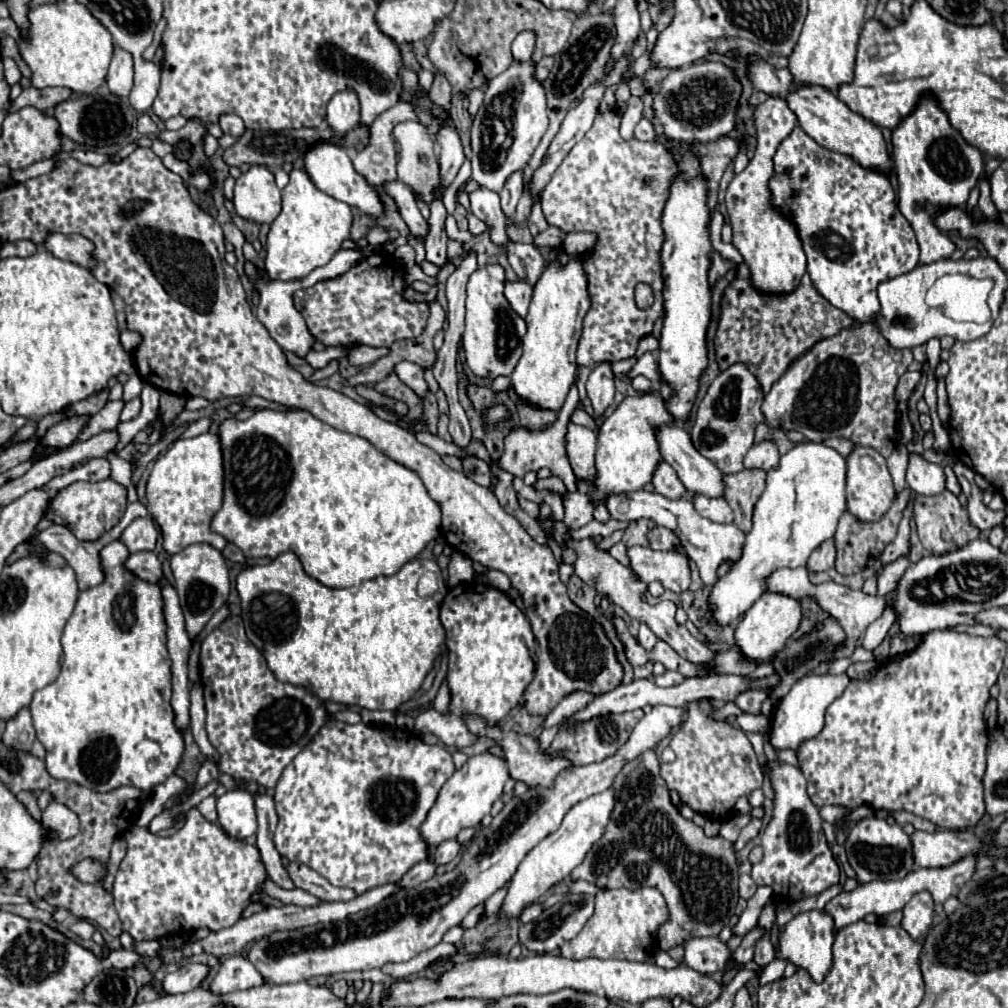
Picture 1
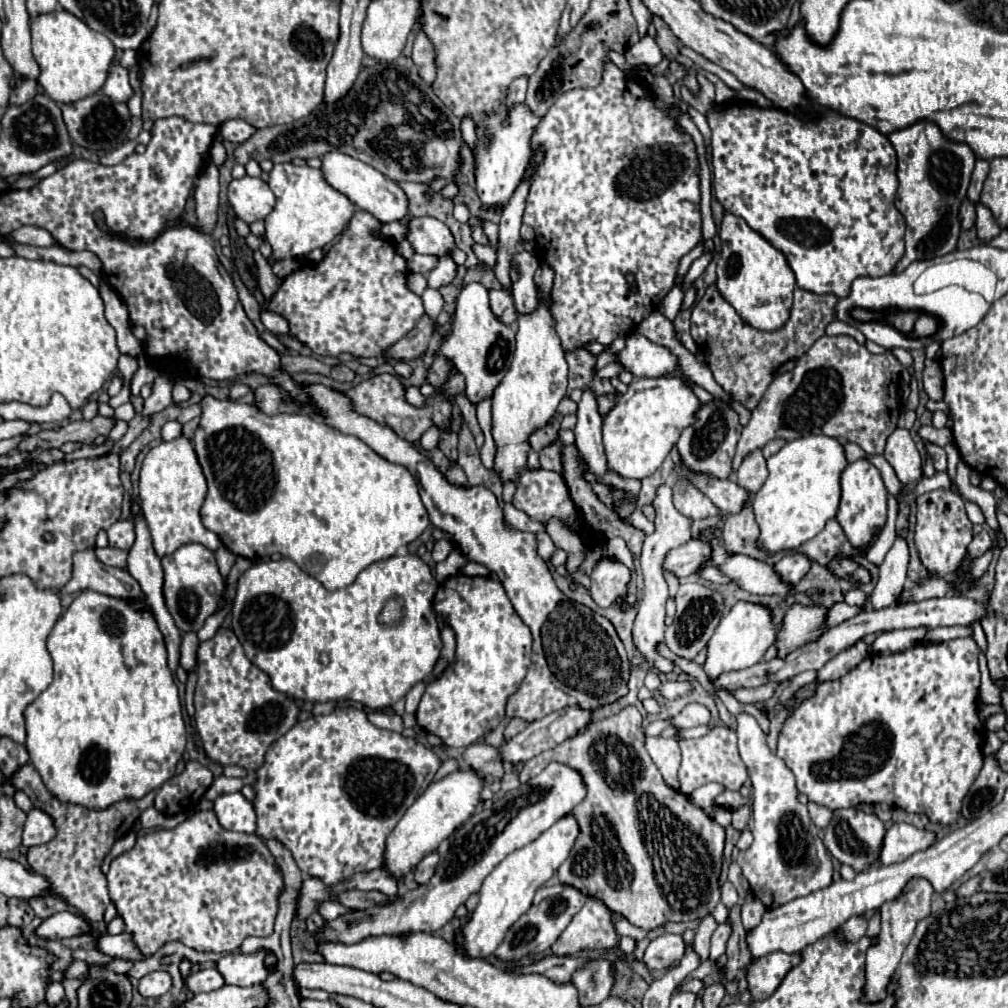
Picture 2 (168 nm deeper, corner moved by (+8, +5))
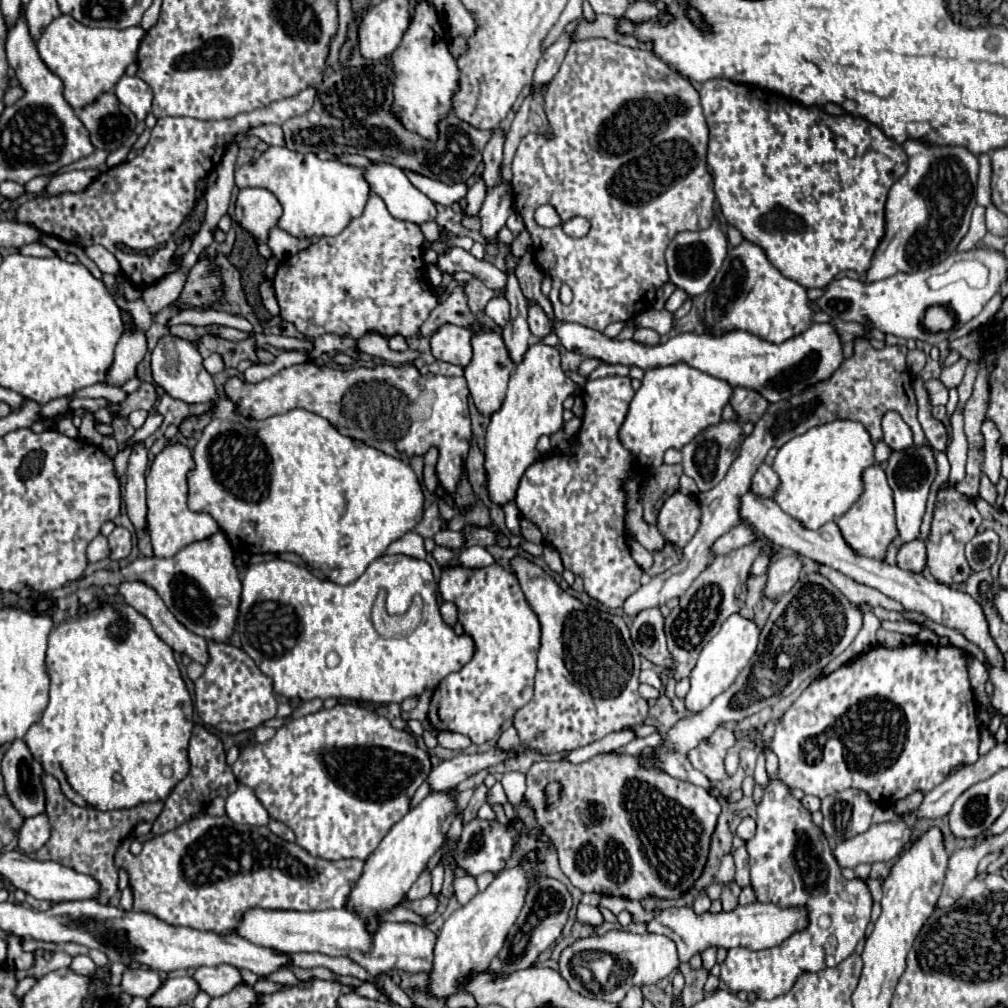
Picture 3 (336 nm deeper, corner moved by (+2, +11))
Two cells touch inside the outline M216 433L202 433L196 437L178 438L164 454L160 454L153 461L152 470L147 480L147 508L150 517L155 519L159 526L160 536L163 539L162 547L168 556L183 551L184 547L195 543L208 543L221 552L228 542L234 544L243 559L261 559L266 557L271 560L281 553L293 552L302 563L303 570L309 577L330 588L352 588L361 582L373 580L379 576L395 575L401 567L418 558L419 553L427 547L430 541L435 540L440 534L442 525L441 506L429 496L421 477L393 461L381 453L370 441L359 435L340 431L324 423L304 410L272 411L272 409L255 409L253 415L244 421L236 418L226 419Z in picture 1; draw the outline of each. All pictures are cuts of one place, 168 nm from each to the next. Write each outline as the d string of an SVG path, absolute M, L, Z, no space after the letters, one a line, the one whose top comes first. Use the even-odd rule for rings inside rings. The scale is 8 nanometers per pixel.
M255 409L253 415L244 421L236 418L226 419L218 427L219 437L223 451L224 465L224 499L220 511L214 515L211 530L225 537L227 542L234 544L243 559L261 559L266 557L271 560L281 553L293 552L302 563L303 570L309 577L330 588L352 588L361 582L373 580L379 576L395 575L401 567L418 558L419 553L427 547L430 541L435 540L440 534L442 525L441 506L429 496L429 492L423 484L421 477L393 461L393 459L381 453L370 441L359 435L340 431L331 425L324 423L304 410L272 411L272 409Z
M202 433L196 437L178 438L164 454L160 454L153 461L152 470L147 480L147 508L150 517L155 519L159 526L160 536L163 539L162 547L168 556L183 551L184 547L195 543L208 543L221 552L227 545L225 537L211 530L211 523L224 499L224 465L223 451L219 434Z

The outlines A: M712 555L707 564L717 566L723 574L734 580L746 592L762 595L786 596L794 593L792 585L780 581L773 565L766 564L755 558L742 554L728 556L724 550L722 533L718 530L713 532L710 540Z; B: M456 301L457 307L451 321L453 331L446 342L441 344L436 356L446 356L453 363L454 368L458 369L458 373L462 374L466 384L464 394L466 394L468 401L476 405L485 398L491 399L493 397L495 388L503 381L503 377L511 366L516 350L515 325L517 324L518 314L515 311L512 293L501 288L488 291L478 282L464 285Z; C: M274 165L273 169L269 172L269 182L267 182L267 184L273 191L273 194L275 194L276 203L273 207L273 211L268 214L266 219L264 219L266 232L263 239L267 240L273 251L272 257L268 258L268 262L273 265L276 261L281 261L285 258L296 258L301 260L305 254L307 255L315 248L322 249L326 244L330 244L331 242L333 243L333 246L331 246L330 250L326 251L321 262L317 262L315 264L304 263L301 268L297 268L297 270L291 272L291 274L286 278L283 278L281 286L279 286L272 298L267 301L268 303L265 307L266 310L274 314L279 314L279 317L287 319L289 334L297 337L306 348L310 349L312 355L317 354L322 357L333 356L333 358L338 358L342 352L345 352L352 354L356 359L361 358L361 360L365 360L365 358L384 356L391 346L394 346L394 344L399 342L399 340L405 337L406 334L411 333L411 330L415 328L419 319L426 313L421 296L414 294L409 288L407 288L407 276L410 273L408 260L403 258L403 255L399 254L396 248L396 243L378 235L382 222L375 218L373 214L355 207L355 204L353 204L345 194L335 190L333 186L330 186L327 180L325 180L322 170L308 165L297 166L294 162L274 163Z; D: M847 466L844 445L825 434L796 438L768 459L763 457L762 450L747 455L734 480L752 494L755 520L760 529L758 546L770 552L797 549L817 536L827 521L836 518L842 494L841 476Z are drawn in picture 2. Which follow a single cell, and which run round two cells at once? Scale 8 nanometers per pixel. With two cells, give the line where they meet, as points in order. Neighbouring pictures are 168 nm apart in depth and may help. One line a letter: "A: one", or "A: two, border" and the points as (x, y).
A: one
B: two, border (488, 291), (488, 307), (490, 311), (500, 321), (514, 327)
C: two, border (357, 208), (344, 230), (333, 243)
D: two, border (766, 459), (767, 477), (757, 491), (752, 494)

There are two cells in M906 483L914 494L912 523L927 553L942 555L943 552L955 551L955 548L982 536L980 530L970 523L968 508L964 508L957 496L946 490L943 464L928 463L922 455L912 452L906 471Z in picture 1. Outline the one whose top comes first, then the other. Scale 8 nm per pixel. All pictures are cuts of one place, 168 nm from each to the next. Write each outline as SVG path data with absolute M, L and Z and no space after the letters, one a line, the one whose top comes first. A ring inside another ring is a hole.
M912 452L906 471L906 483L913 494L939 495L946 491L944 465L928 463L922 455Z
M948 490L932 496L914 494L912 518L918 540L930 554L942 555L943 552L955 551L955 548L982 536L980 530L970 523L968 508L964 508L957 496Z

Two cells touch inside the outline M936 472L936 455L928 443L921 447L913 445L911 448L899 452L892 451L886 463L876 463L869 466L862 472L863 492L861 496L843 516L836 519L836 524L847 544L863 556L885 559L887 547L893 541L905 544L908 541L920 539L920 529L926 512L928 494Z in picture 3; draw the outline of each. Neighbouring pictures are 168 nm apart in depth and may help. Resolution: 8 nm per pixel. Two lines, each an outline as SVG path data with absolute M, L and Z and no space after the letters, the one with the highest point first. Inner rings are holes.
M913 445L911 448L899 452L892 451L886 463L883 464L888 484L894 493L896 512L896 527L899 544L920 539L921 524L926 512L928 494L936 476L936 455L928 445L921 447Z
M876 463L862 472L863 492L853 506L836 519L841 535L856 552L873 559L885 559L887 547L898 539L894 493L888 484L883 464Z

